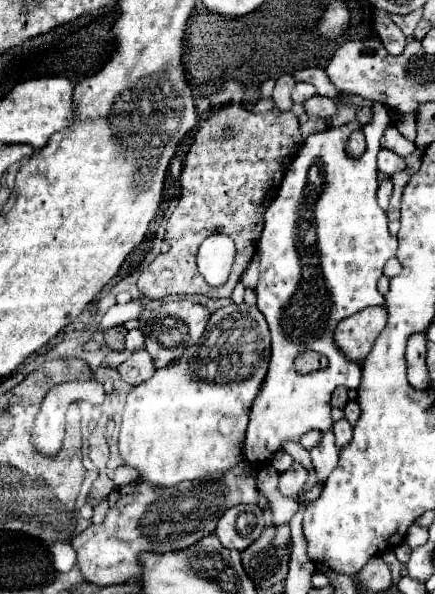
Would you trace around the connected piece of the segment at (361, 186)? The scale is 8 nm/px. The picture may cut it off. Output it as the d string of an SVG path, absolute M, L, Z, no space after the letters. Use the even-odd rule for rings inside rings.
M375 103L373 121L361 131L367 139L367 149L363 157L351 159L345 153L345 143L349 135L357 129L355 123L343 127L331 127L323 133L313 133L305 139L299 153L291 161L277 199L265 211L265 227L259 241L259 281L255 287L257 307L265 315L271 329L271 365L261 387L259 397L253 403L247 437L245 437L245 459L251 463L269 463L273 453L281 449L285 441L299 441L299 437L311 429L327 431L333 425L329 399L335 387L343 385L355 389L361 379L361 367L345 359L341 349L333 341L333 331L339 321L363 311L369 305L383 305L383 295L377 291L377 281L383 275L383 265L387 259L395 257L397 237L387 229L387 215L377 205L377 153L381 149L379 139L383 131L391 125L389 109L383 103ZM301 219L307 225L319 229L301 229ZM303 351L317 351L329 359L329 365L321 371L301 375L293 369L293 361Z

